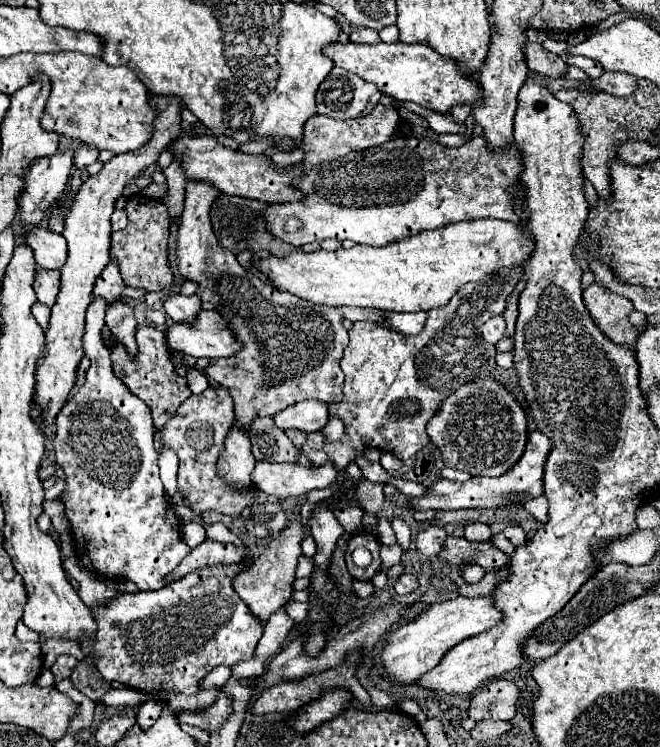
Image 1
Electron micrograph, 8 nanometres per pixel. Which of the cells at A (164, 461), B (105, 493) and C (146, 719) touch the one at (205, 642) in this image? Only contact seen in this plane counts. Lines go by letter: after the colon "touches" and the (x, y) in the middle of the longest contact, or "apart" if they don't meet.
A: apart
B: touches (154, 589)
C: touches (157, 700)

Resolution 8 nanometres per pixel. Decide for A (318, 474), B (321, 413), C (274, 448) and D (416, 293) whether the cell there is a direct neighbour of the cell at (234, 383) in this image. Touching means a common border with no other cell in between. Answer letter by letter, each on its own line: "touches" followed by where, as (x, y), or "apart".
A: touches (251, 474)
B: touches (300, 401)
C: touches (250, 437)
D: touches (320, 303)

